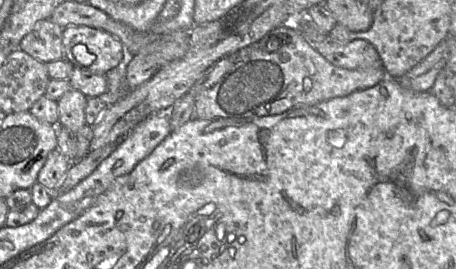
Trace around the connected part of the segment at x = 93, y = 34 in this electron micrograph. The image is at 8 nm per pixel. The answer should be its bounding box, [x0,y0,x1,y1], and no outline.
[62,26,128,75]

